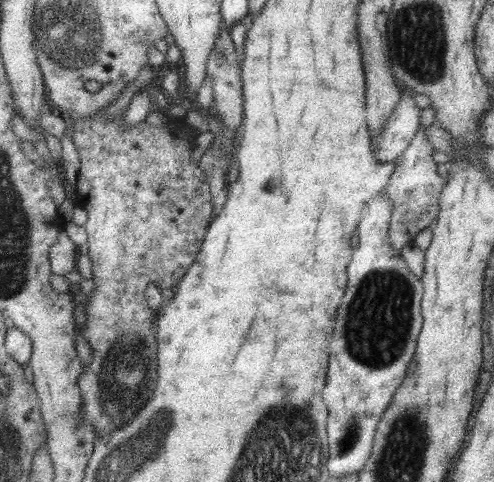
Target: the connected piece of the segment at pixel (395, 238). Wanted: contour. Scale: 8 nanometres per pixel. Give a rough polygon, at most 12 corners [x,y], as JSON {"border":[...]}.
{"border":[[419,127],[383,189],[399,252],[441,212],[447,177]]}

